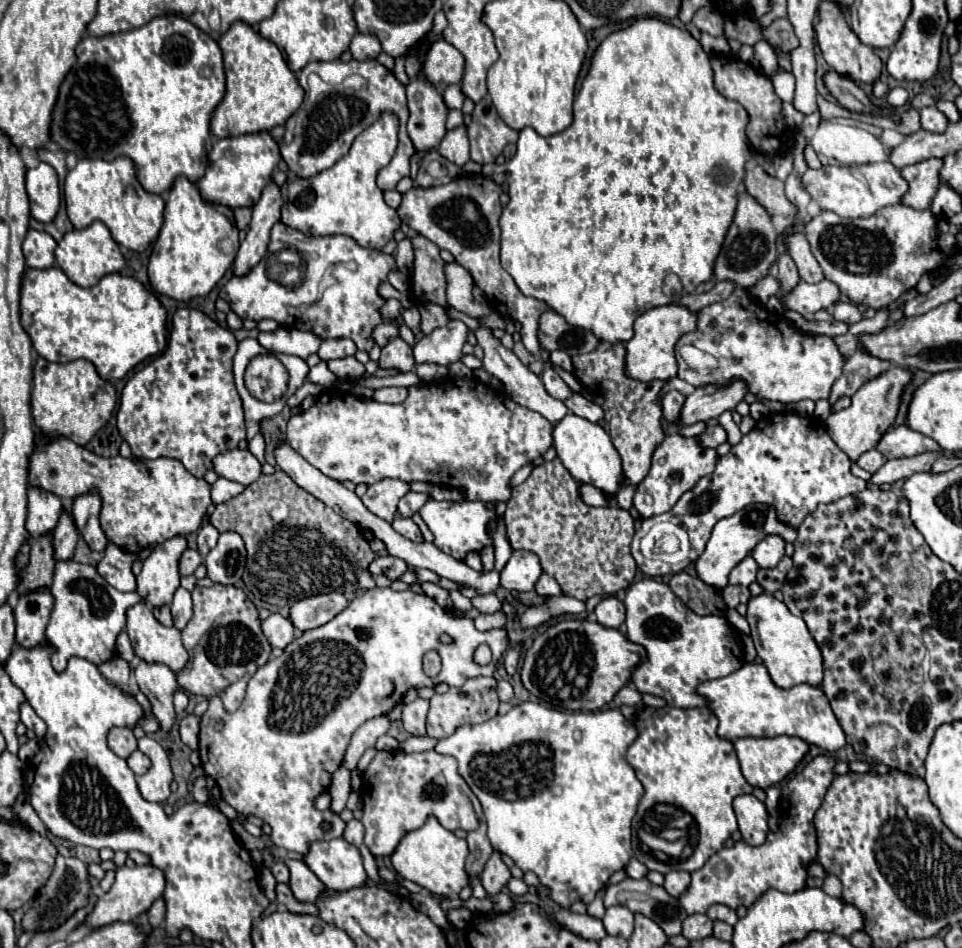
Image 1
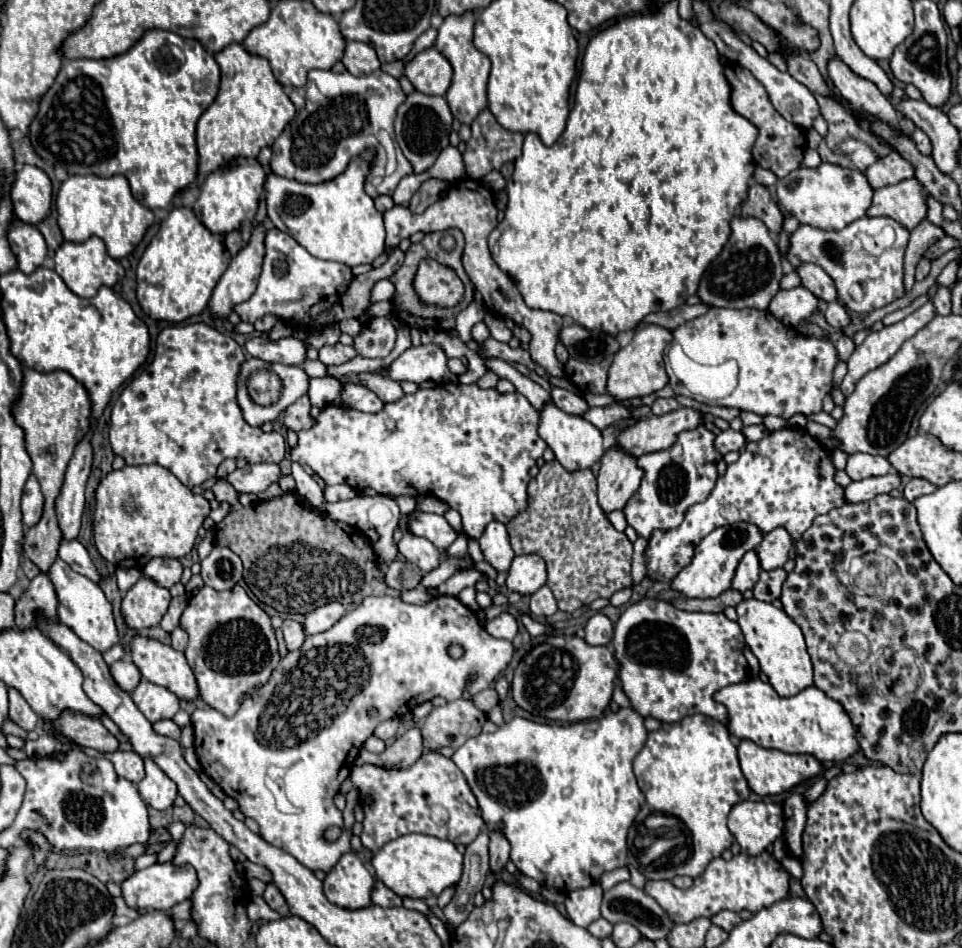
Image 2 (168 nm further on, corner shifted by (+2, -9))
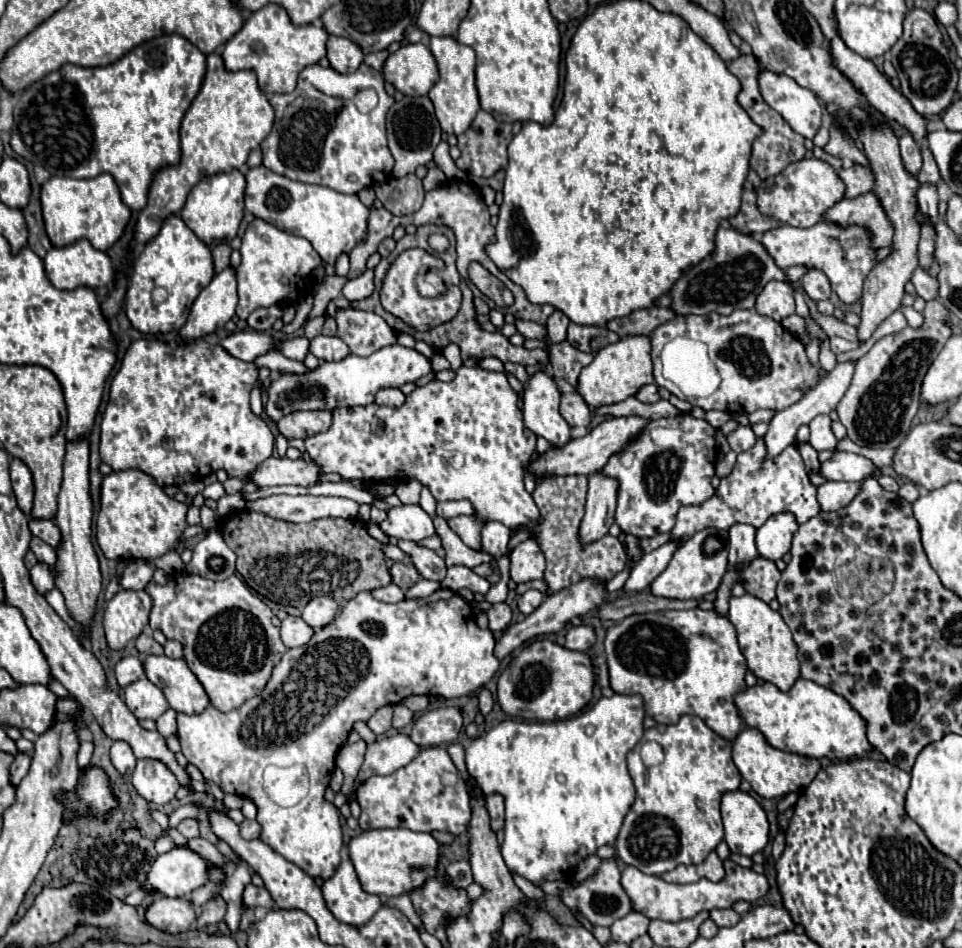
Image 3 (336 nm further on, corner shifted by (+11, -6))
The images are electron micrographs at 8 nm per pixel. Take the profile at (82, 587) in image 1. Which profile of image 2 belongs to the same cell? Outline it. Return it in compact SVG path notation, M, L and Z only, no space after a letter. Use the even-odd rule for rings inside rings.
M57 558L51 564L47 574L49 574L49 578L55 586L57 598L59 598L59 608L57 608L59 620L63 624L67 624L79 638L83 638L87 644L91 644L99 652L105 652L113 644L117 644L119 636L117 636L117 628L115 628L115 620L113 620L113 610L105 598L103 590L93 580L71 570L71 566L67 562L63 562L61 558Z

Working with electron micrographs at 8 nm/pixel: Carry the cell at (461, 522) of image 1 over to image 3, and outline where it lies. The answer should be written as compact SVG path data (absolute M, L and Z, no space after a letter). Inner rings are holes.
M398 505L388 511L388 519L380 527L394 539L422 541L436 535L432 517L420 505Z

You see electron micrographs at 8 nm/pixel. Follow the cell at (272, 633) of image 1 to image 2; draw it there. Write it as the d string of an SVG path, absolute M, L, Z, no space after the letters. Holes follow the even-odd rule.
M285 620L283 622L283 634L285 634L285 642L287 642L289 650L299 650L301 644L305 642L303 626L295 620Z

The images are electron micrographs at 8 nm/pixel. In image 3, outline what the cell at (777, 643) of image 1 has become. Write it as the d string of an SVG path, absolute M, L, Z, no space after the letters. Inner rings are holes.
M744 593L742 597L730 597L728 619L734 623L738 631L738 643L748 661L748 669L758 679L776 685L780 691L788 691L800 677L800 663L798 645L794 643L792 633L786 627L780 613L770 609L768 603L764 603L762 599Z

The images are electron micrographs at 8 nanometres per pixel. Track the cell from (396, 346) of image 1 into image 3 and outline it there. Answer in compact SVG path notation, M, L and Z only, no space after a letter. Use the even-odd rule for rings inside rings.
M338 309L336 323L338 337L350 347L352 355L368 357L374 351L396 343L396 333L392 327L372 311Z

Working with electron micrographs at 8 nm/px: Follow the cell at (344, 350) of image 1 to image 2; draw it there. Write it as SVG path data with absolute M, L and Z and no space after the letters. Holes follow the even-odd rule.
M341 342L333 344L333 346L323 346L319 348L319 360L329 366L329 364L345 364L349 360L353 360L357 356L353 346L343 346Z

